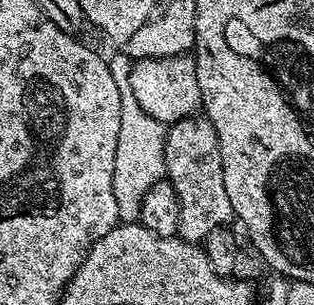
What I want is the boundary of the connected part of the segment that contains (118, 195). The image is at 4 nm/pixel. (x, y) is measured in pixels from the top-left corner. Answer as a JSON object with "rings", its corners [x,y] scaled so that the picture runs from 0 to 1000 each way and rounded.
{"rings":[[[382,177],[363,180],[347,197],[347,226],[366,256],[366,282],[385,298],[385,370],[379,374],[379,479],[366,479],[366,584],[360,620],[366,623],[366,662],[379,675],[376,725],[424,728],[446,711],[455,636],[494,610],[525,577],[525,436],[529,410],[481,387],[430,334],[430,308],[417,308],[417,269],[411,266],[411,226],[417,200],[411,187]]]}

